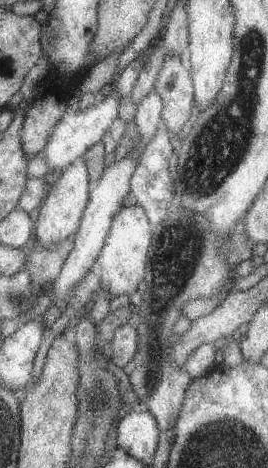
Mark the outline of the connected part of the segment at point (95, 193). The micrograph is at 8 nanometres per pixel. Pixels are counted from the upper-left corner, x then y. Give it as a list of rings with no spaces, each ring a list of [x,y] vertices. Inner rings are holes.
[[[151,89],[149,95],[137,105],[137,111],[135,111],[135,117],[133,117],[133,123],[137,125],[137,133],[139,133],[139,139],[137,139],[137,147],[139,147],[139,149],[135,149],[135,151],[131,153],[131,157],[123,157],[121,161],[111,163],[109,167],[105,167],[105,171],[103,171],[103,175],[101,175],[97,187],[95,187],[95,189],[89,189],[89,201],[87,201],[87,207],[85,207],[85,211],[83,211],[83,217],[81,217],[81,221],[79,221],[79,229],[77,229],[77,233],[75,233],[73,249],[71,249],[69,257],[65,259],[65,263],[63,263],[63,267],[61,267],[57,279],[49,285],[49,291],[53,293],[53,295],[51,295],[53,305],[51,305],[51,307],[45,311],[45,315],[43,315],[45,327],[51,327],[57,319],[61,319],[61,313],[63,313],[61,303],[63,303],[63,299],[69,295],[69,291],[85,277],[85,273],[87,273],[87,271],[93,267],[93,263],[97,261],[97,255],[99,255],[99,251],[101,251],[101,247],[103,247],[103,243],[105,243],[107,233],[109,233],[111,221],[113,221],[115,213],[119,211],[119,207],[121,207],[123,199],[127,197],[127,193],[131,193],[131,175],[133,175],[133,171],[135,171],[135,167],[137,167],[137,161],[135,161],[135,159],[145,151],[147,143],[153,139],[153,135],[155,135],[155,131],[157,131],[157,127],[159,127],[159,123],[161,123],[161,111],[163,111],[163,101],[161,101],[161,97],[157,95],[157,91]]]

